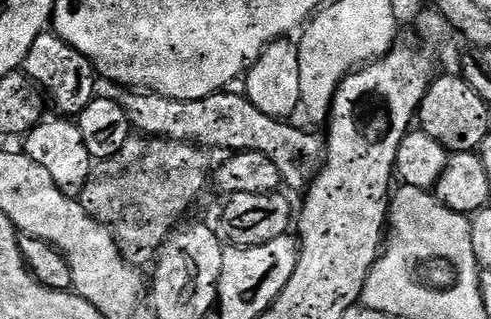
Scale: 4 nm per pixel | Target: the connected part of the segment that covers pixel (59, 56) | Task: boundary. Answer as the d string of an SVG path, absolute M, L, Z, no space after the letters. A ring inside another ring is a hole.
M53 31L41 33L36 43L28 47L24 72L46 94L55 114L77 115L82 113L84 107L88 107L88 103L96 96L96 90L94 90L96 74L93 63L84 55L80 55L76 47L69 45L65 39Z

